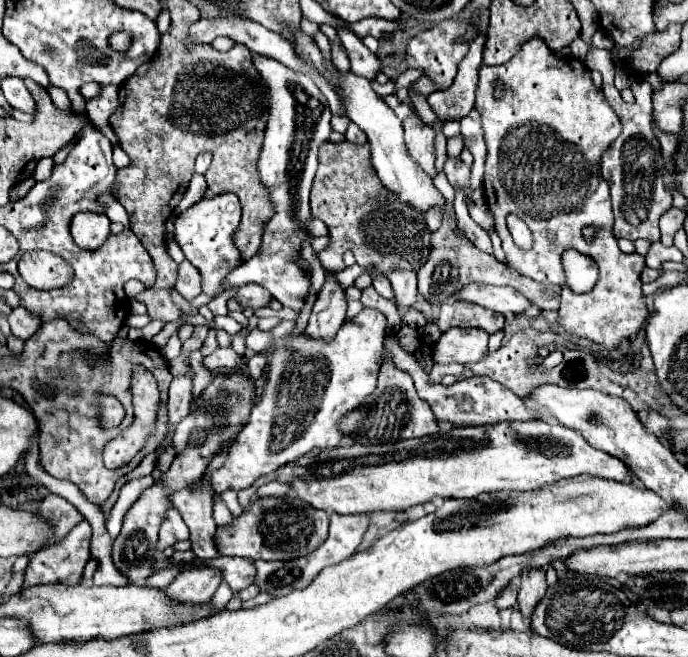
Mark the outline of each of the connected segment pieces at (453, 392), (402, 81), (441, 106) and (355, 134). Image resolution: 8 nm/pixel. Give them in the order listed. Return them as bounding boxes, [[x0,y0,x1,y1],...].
[[382,335,538,427],[396,69,420,91],[428,35,486,121],[346,123,366,143]]

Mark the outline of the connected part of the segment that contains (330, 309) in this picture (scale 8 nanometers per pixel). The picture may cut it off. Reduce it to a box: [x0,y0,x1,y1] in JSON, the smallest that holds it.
[306,271,346,339]

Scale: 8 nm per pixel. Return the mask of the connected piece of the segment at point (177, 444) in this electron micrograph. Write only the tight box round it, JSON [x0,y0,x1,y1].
[173,413,195,455]

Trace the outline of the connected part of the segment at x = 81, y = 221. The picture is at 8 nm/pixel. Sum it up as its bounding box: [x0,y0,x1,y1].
[70,213,110,251]

